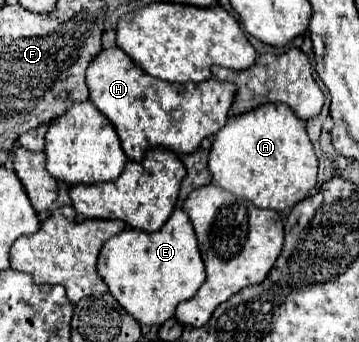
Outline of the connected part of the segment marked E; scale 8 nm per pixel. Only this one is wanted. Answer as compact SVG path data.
M179 206L159 232L147 234L143 230L125 228L125 232L109 238L99 252L97 272L121 308L139 324L147 326L161 326L173 318L177 304L191 298L205 282L205 264L195 232Z

